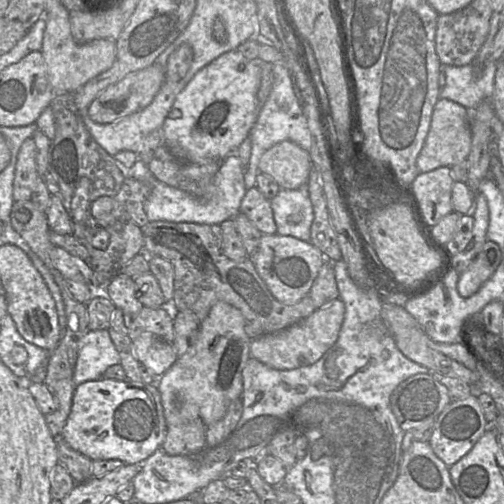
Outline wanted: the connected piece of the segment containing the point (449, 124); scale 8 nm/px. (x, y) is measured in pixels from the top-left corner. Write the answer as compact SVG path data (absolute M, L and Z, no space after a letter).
M438 99L433 108L429 131L416 159L418 172L426 173L439 167L450 167L465 160L471 145L470 110L447 99Z

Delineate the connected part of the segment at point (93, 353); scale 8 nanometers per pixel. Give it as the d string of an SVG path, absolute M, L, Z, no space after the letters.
M90 330L79 341L73 382L77 386L86 381L101 379L107 368L120 364L120 361L121 354L115 347L109 330Z

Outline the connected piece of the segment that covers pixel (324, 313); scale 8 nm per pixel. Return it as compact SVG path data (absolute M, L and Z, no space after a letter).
M336 298L297 323L252 339L251 357L278 369L293 369L313 363L337 341L344 316L345 304L340 298Z

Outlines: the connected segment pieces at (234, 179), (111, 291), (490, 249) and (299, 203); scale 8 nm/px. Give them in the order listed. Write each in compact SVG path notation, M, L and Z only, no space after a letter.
M229 154L213 178L213 194L208 198L198 198L181 189L158 182L148 166L138 160L132 167L126 169L126 177L146 182L151 186L150 196L144 210L149 221L193 222L197 224L220 225L228 219L235 219L239 213L241 201L247 191L244 182L244 163L233 154Z
M118 274L105 285L105 288L107 297L116 309L123 312L129 326L130 317L137 315L144 307L136 296L135 280L125 274Z
M486 240L482 250L471 262L468 270L464 272L457 285L462 297L471 297L489 280L500 263L503 262L503 251L498 244Z
M306 186L281 189L271 200L276 233L309 241L313 209Z

